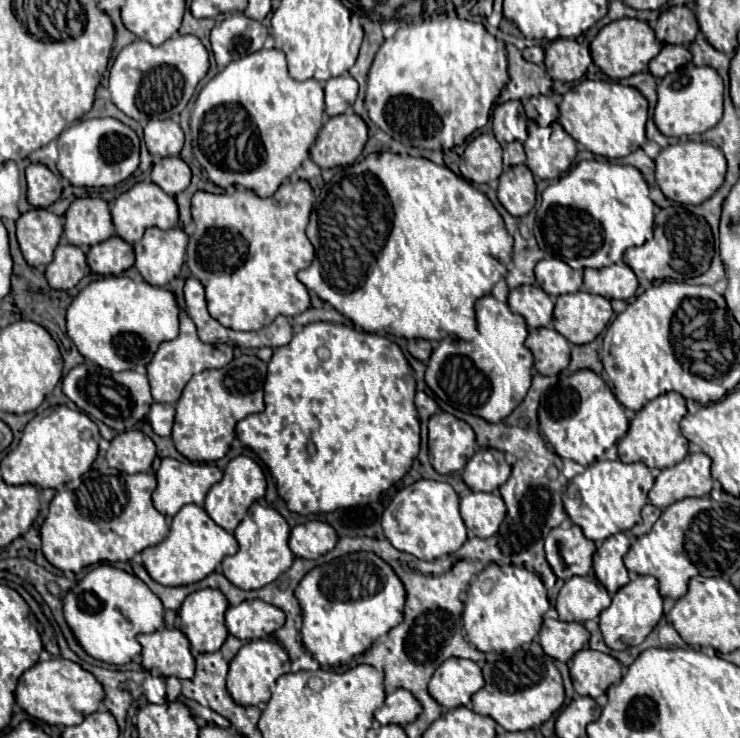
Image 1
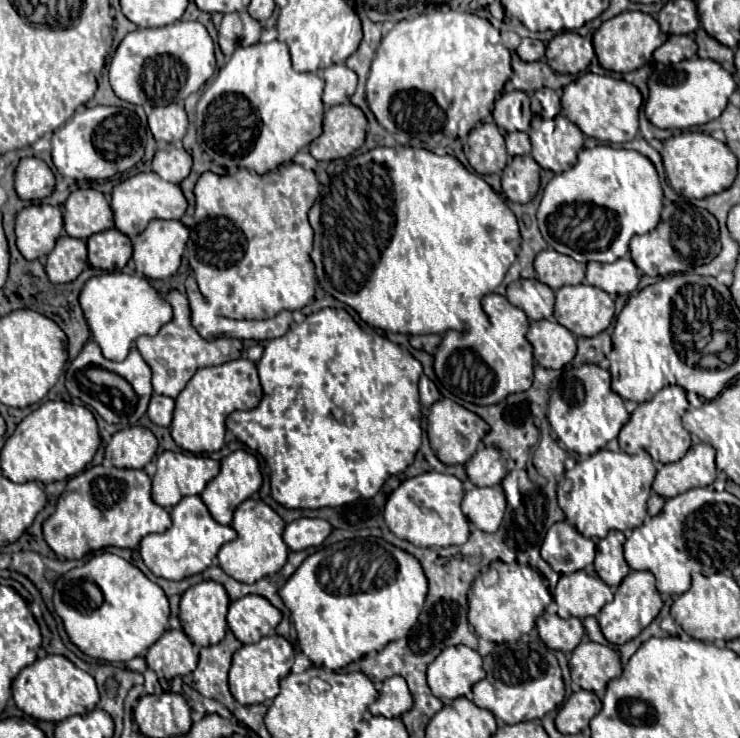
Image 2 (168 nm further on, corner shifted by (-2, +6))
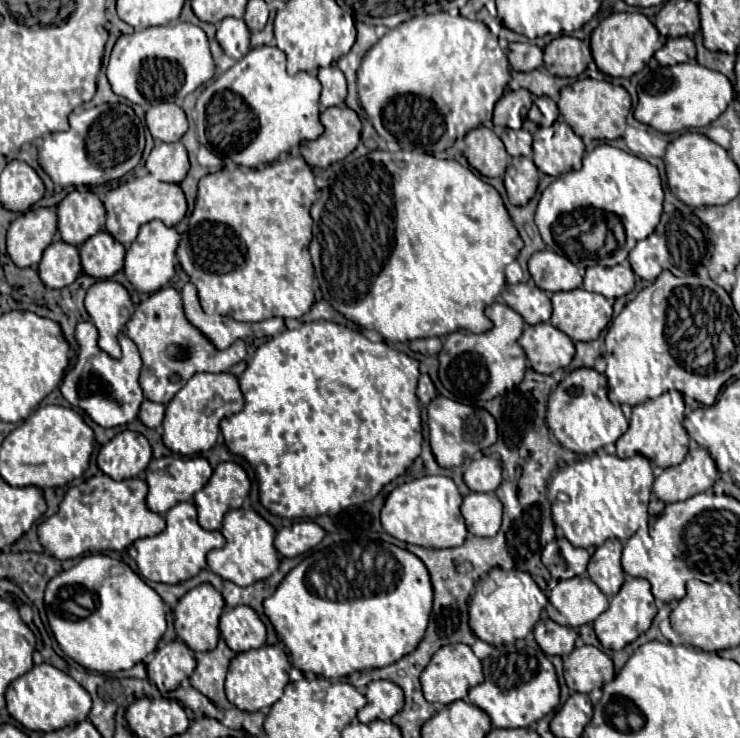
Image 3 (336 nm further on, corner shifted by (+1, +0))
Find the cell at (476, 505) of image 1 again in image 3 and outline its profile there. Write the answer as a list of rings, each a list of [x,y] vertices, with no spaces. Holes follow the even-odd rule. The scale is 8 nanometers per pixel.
[[[470,492],[462,502],[462,516],[474,536],[494,536],[502,520],[502,504],[496,494]]]

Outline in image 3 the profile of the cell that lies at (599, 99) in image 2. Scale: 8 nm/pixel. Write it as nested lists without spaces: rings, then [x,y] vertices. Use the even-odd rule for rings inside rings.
[[[582,78],[566,86],[558,100],[559,113],[572,126],[572,130],[576,130],[576,134],[580,134],[582,138],[592,138],[592,140],[622,138],[630,106],[632,106],[630,94],[622,86],[614,86],[606,80],[600,82],[592,78]]]

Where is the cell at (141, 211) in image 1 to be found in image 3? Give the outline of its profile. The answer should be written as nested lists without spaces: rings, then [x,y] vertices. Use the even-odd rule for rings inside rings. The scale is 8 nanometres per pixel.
[[[152,174],[128,180],[104,196],[106,208],[106,232],[120,244],[128,246],[136,240],[136,232],[150,220],[162,220],[166,226],[176,226],[186,214],[186,198],[178,184],[160,182]]]

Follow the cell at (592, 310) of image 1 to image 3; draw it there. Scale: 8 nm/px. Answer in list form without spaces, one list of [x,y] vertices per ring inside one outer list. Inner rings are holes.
[[[584,288],[552,294],[552,326],[568,334],[574,342],[590,342],[612,320],[612,304]]]

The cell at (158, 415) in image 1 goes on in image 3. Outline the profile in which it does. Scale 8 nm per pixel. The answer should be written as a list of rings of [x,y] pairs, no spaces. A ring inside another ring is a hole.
[[[144,400],[140,406],[140,420],[148,428],[158,428],[164,420],[164,404],[156,404],[152,400]]]

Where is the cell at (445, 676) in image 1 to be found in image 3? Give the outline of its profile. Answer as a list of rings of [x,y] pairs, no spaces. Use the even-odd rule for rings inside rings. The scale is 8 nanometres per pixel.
[[[468,644],[442,646],[420,674],[424,698],[428,702],[440,702],[440,704],[450,704],[454,700],[468,700],[468,690],[472,686],[480,684],[482,680],[484,680],[482,662],[480,662],[480,658],[474,656],[474,652]]]

